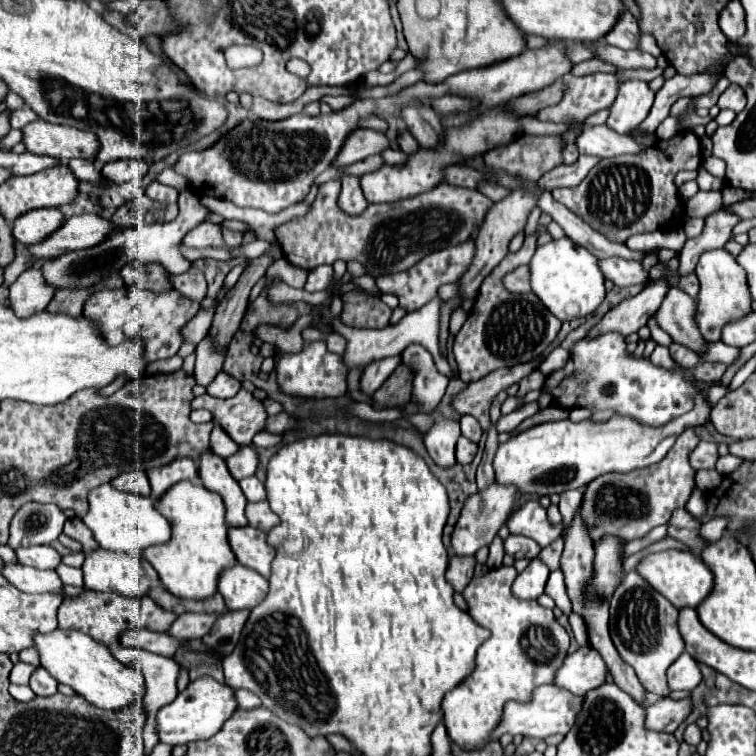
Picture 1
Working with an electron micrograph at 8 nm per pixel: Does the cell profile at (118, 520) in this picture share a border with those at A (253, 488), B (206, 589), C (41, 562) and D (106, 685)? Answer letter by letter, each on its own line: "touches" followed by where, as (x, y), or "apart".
A: apart
B: touches (168, 524)
C: apart
D: apart

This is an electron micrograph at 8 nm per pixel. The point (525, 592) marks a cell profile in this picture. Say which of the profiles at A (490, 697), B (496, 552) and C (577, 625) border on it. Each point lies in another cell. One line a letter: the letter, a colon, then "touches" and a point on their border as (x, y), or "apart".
A: touches (515, 596)
B: apart
C: apart

